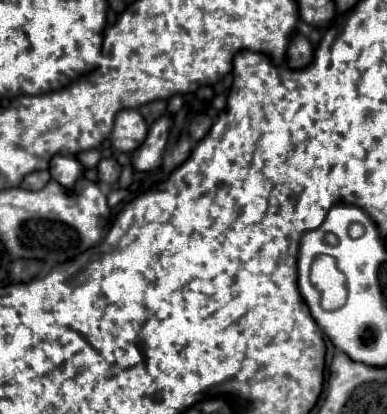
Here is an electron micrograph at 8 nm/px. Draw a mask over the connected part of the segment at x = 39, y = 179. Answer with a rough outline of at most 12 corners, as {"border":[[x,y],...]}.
{"border":[[48,170],[32,172],[24,190],[40,190],[50,182]]}

